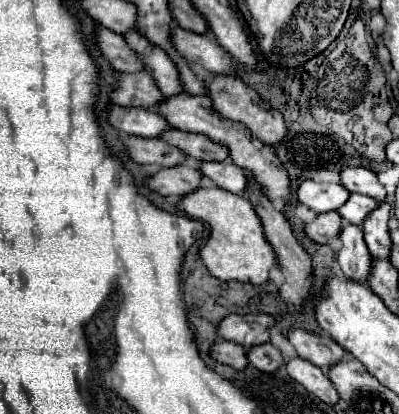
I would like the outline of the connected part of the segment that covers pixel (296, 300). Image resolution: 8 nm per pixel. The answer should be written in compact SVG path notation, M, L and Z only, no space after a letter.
M250 179L250 185L246 187L246 193L242 193L242 195L254 205L254 211L258 213L258 217L260 217L260 221L262 221L262 225L264 225L264 237L266 237L266 241L272 245L272 249L274 249L274 253L276 253L278 267L280 267L280 271L282 271L282 275L284 275L284 283L282 283L282 287L280 287L282 299L288 301L288 303L294 303L296 309L300 309L300 305L302 305L302 301L306 299L306 295L308 295L308 291L310 291L310 285L312 285L312 281L310 281L310 273L312 273L310 255L308 255L308 253L298 245L298 241L294 239L292 229L290 229L290 223L288 223L288 219L284 217L284 213L278 211L278 209L272 205L272 201L266 197L266 193L262 193L262 185L258 185L254 179Z

